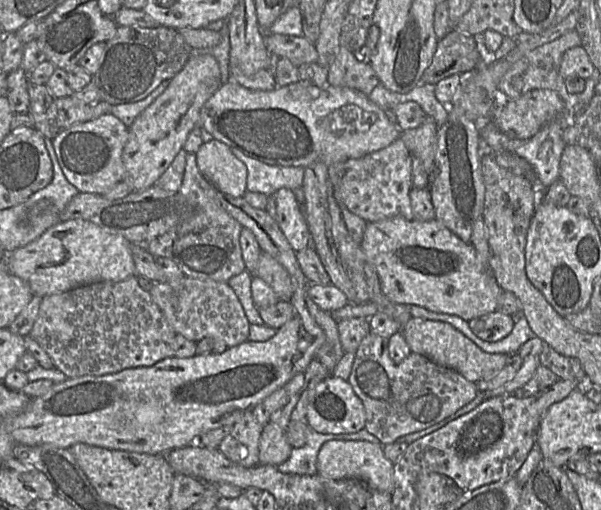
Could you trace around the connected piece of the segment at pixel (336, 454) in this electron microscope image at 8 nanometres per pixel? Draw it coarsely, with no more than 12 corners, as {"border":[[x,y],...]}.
{"border":[[327,441],[317,473],[393,491],[394,463],[367,441]]}

